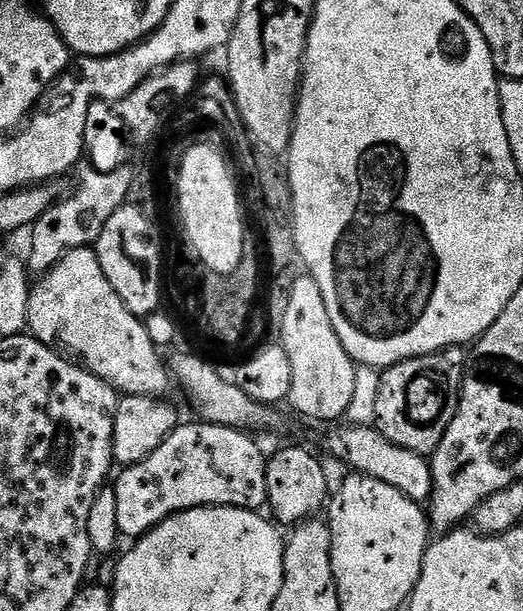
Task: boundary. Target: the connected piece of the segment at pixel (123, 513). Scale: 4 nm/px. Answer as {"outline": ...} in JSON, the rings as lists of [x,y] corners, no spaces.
{"outline":[[[194,422],[176,427],[149,457],[124,466],[123,472],[114,476],[120,536],[128,535],[128,540],[134,541],[170,515],[194,507],[240,507],[246,511],[267,507],[268,456],[251,440],[254,438],[236,427]]]}

